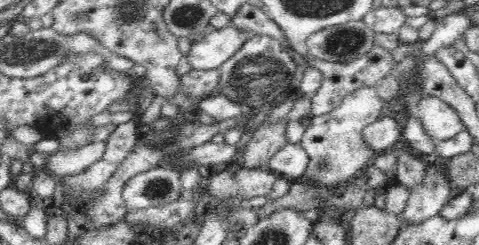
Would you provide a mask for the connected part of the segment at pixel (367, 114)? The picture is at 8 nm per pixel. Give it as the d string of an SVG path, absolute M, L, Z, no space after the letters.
M361 86L348 93L330 112L320 116L313 115L312 124L303 132L299 142L310 158L308 169L301 180L334 188L354 180L354 176L360 170L372 163L374 151L364 145L361 132L364 126L379 118L381 103L380 94L375 86Z

